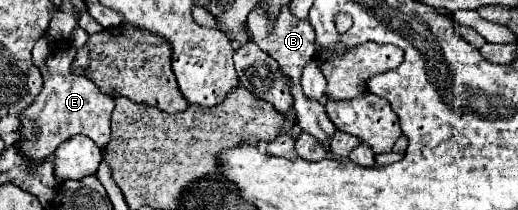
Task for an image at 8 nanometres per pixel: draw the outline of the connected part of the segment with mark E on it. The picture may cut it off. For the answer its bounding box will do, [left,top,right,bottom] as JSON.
[16,43,114,165]

